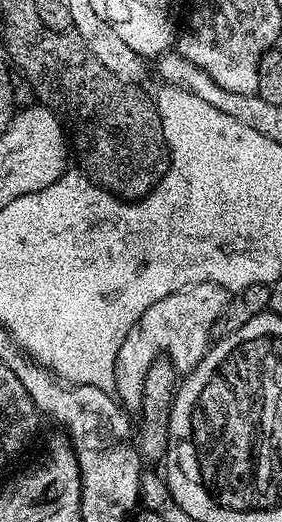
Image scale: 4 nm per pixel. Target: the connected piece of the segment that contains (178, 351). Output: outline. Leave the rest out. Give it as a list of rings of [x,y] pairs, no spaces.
[[[203,281],[197,285],[187,285],[184,289],[158,299],[130,327],[122,347],[118,347],[116,356],[115,396],[125,410],[139,406],[144,400],[144,380],[146,371],[154,364],[158,355],[163,355],[171,362],[177,374],[187,375],[203,359],[213,340],[212,328],[217,319],[224,314],[230,294],[220,285]]]

